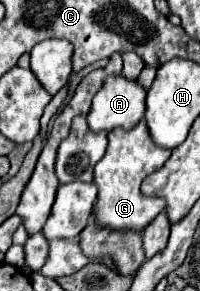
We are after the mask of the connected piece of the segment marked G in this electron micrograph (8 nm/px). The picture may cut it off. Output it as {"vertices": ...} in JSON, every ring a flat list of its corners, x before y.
{"vertices":[[140,120,140,124,136,124,130,130,124,128,110,130,106,154,94,168,94,184,98,186,98,200,94,204,92,218,98,224,108,226,116,232,128,232,128,230,142,232,164,210,166,202,162,202,162,198,144,196,140,192,140,184,148,174,162,168,170,158,170,154,172,154,170,150,158,148,152,142,146,120]]}

